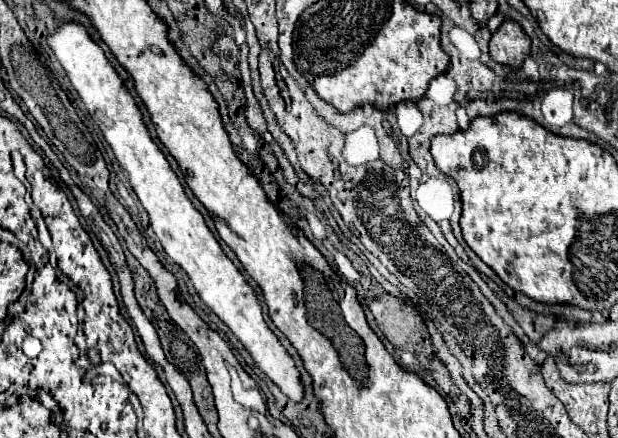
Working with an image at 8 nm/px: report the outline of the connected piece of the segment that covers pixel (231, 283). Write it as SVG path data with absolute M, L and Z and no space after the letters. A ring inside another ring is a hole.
M61 21L47 35L47 43L57 55L57 61L63 65L73 89L79 93L85 109L91 113L93 121L103 131L103 137L111 145L119 165L129 173L129 183L137 193L141 205L149 213L151 227L159 237L165 253L189 275L195 291L203 299L203 303L233 331L233 335L245 345L245 349L255 359L257 367L265 371L281 391L293 399L303 399L303 385L299 379L299 371L295 369L293 359L279 343L275 333L267 327L261 315L259 299L249 283L243 279L233 261L225 255L213 233L209 231L203 215L189 201L183 183L177 173L171 169L167 157L151 139L147 125L143 123L143 115L127 91L123 79L105 57L103 49L93 41L87 27L77 21Z

